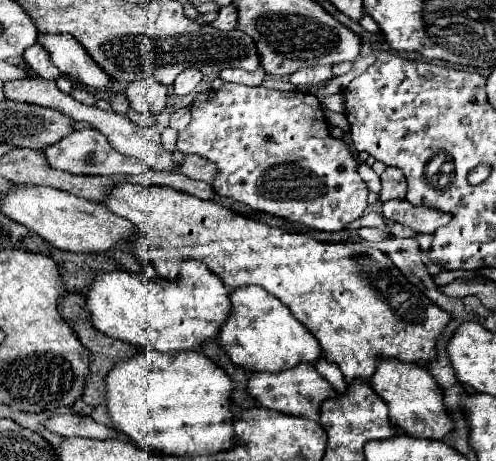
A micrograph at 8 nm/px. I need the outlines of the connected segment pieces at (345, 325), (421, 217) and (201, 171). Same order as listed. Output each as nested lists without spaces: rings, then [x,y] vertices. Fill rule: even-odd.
[[[118,183],[106,191],[104,203],[114,215],[128,219],[134,225],[134,239],[130,239],[130,251],[144,263],[152,265],[160,277],[178,275],[178,263],[182,259],[200,259],[214,275],[222,279],[228,289],[242,285],[260,285],[274,297],[278,297],[290,313],[318,339],[324,357],[338,363],[344,379],[368,379],[376,369],[376,359],[394,357],[400,361],[428,363],[434,357],[434,345],[440,331],[452,319],[450,313],[438,309],[418,287],[414,287],[400,271],[390,263],[390,257],[364,241],[356,243],[320,243],[304,233],[286,233],[276,227],[268,227],[260,221],[238,215],[220,203],[204,201],[174,187],[142,187],[136,183]]]
[[[386,201],[382,215],[410,227],[416,233],[434,233],[438,227],[450,223],[448,213],[434,211],[430,207],[414,207],[408,201]]]
[[[186,155],[184,163],[180,165],[180,173],[188,175],[190,179],[198,179],[198,181],[212,183],[214,181],[214,175],[216,175],[216,167],[214,167],[214,163],[206,161],[204,157]]]

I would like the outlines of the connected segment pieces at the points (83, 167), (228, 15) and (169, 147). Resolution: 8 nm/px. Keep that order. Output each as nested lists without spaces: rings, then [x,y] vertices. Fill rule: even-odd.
[[[82,129],[66,135],[58,143],[50,145],[44,155],[48,157],[48,163],[60,171],[76,173],[76,175],[140,175],[146,169],[142,169],[142,161],[122,155],[110,147],[108,139],[96,131],[96,129]]]
[[[228,5],[228,7],[222,7],[220,13],[218,13],[218,19],[212,23],[212,27],[220,29],[220,31],[232,31],[238,23],[238,9],[236,5]]]
[[[166,127],[162,133],[162,145],[166,151],[176,151],[176,139],[178,139],[178,131],[174,131],[172,127]]]

